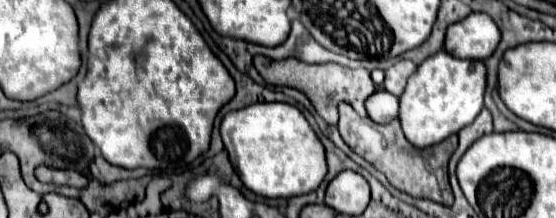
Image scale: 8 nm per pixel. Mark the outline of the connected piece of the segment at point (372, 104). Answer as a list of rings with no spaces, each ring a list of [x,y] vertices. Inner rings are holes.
[[[379,90],[379,92],[373,92],[371,98],[367,98],[365,108],[367,108],[367,114],[373,122],[387,124],[397,118],[399,98],[393,94],[387,94],[387,90]]]

